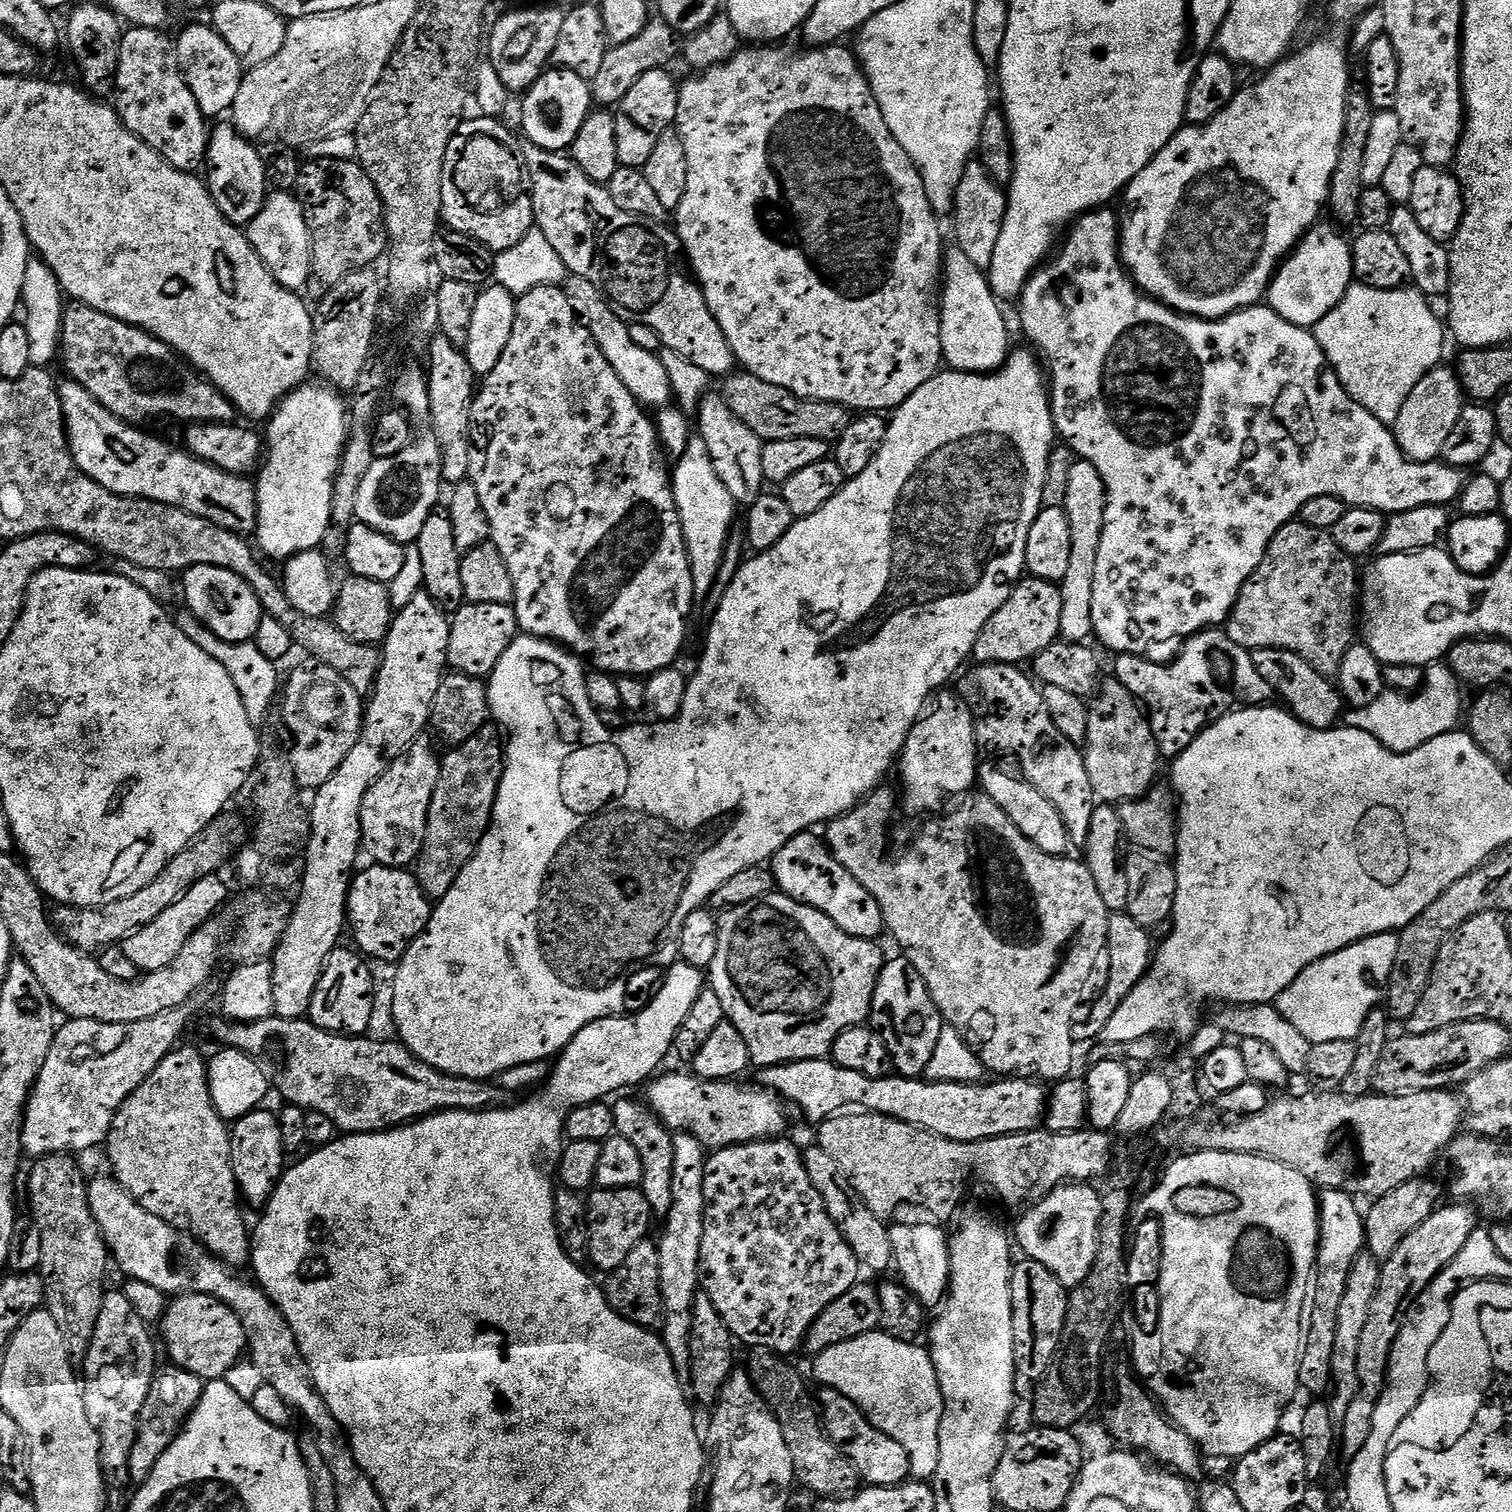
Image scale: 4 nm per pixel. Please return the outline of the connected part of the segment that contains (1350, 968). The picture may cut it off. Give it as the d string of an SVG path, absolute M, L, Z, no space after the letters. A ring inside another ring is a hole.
M1395 932L1362 938L1302 970L1290 986L1274 1002L1281 1015L1312 1044L1355 1040L1366 1022L1366 1014L1382 1000L1381 986L1387 985L1394 958L1398 958L1399 935ZM1376 980L1380 988L1376 985Z

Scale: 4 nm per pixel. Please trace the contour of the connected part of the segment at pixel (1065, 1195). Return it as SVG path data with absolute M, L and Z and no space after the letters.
M1069 1182L1060 1185L1049 1196L1043 1196L1025 1211L1029 1212L1017 1222L1016 1236L1014 1232L1014 1240L1019 1251L1021 1248L1027 1259L1037 1260L1042 1266L1046 1266L1046 1270L1050 1270L1054 1278L1058 1278L1058 1282L1062 1282L1062 1286L1069 1290L1076 1288L1088 1277L1096 1261L1102 1202L1100 1201L1101 1193L1095 1192L1092 1188L1095 1187L1088 1182Z

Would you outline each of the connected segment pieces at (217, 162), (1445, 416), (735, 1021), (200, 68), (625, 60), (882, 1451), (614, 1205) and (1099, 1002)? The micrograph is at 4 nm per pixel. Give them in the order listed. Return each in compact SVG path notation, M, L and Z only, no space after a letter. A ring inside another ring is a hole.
M231 123L213 127L208 142L206 168L209 168L206 183L218 210L230 223L246 226L262 210L264 198L270 191L265 168L265 157L259 148L241 134Z
M1437 366L1429 370L1422 382L1410 390L1410 398L1402 402L1402 410L1394 425L1396 441L1404 457L1415 464L1431 464L1440 460L1442 446L1446 446L1446 438L1450 438L1450 430L1454 430L1458 418L1466 403L1466 393L1460 387L1460 377L1445 366Z
M769 894L754 902L746 902L746 906L727 909L719 917L718 923L718 954L714 954L714 962L706 969L706 980L711 992L718 994L718 1002L722 1002L727 1023L734 1025L738 1034L742 1034L748 1047L748 1059L757 1069L799 1060L823 1060L831 1053L832 1043L838 1038L838 1034L842 1034L847 1028L861 1027L871 1017L876 979L886 963L886 956L880 953L879 943L846 934L826 914L783 894Z
M192 24L175 37L176 53L180 68L184 71L186 82L198 102L205 118L220 116L229 111L238 98L238 86L242 86L245 65L241 64L238 54L216 33L216 29L204 24ZM205 24L205 25L204 25Z
M659 18L649 19L648 25L638 34L638 38L630 38L630 42L622 42L609 47L606 58L602 58L602 67L591 80L592 98L600 106L619 106L622 98L630 94L630 90L642 78L642 74L650 74L650 70L667 69L668 63L678 56L678 36L672 28Z
M824 1390L818 1396L822 1423L828 1437L841 1454L856 1468L861 1481L873 1488L896 1488L909 1479L911 1462L906 1450L882 1430L876 1429L856 1405L841 1393Z
M639 1187L635 1188L596 1188L589 1191L586 1196L586 1203L588 1205L588 1260L596 1268L601 1268L601 1273L607 1274L613 1272L618 1266L622 1266L622 1262L626 1262L626 1254L630 1254L630 1250L634 1250L634 1246L638 1246L638 1242L642 1242L649 1235L648 1227L654 1221L654 1213L650 1202L646 1202L646 1194Z
M1112 914L1108 917L1108 947L1106 949L1106 964L1108 960L1108 981L1104 984L1104 989L1100 992L1100 997L1092 1004L1092 1009L1088 1012L1088 1017L1084 1021L1077 1023L1074 1028L1074 1036L1077 1041L1092 1040L1103 1037L1106 1022L1110 1022L1110 1017L1114 1015L1114 1010L1122 1006L1126 994L1138 986L1138 982L1145 974L1154 959L1154 943L1150 937L1149 929L1138 926L1134 918L1127 914Z

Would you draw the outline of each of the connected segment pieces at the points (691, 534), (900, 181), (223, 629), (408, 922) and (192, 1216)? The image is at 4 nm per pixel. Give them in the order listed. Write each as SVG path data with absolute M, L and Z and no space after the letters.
M693 435L692 439L688 441L688 447L685 448L683 456L679 457L675 464L674 471L670 476L672 493L676 499L676 509L682 522L684 541L686 542L686 550L690 558L692 577L694 578L694 590L697 597L703 598L703 596L707 597L711 593L714 582L720 573L720 564L724 560L724 548L728 545L728 534L734 528L732 515L738 511L738 508L731 494L726 490L726 486L722 486L722 478L718 478L710 454L706 450L706 442L701 436Z
M748 46L729 58L725 64L719 64L715 68L709 68L706 72L693 75L693 80L688 80L679 85L680 97L678 98L678 114L676 115L675 131L680 137L682 146L686 150L686 194L682 194L682 202L674 209L676 224L674 231L680 237L680 245L684 247L685 257L694 273L695 279L704 291L704 297L708 303L708 309L712 311L712 317L722 328L722 334L726 334L726 342L730 342L733 357L740 360L747 371L754 373L758 378L770 382L774 386L782 386L782 390L790 390L795 396L801 396L804 400L825 400L841 404L844 408L855 410L860 414L884 414L889 410L895 410L910 398L910 394L918 391L923 384L930 382L941 371L944 351L940 341L940 298L942 295L942 269L944 267L944 253L946 243L940 237L940 224L930 202L926 198L924 183L920 178L920 172L914 166L914 162L902 150L900 143L894 138L890 126L881 123L878 127L880 107L876 101L876 95L872 93L872 85L869 84L861 61L855 51L848 46L829 46L826 48L812 48L804 50L808 52L787 52L784 46Z
M194 566L183 573L187 611L206 625L209 632L231 644L246 644L255 637L262 609L254 590L230 570L218 566Z
M377 863L371 867L361 867L352 877L352 885L348 887L346 924L350 936L352 932L356 939L355 947L365 957L399 962L408 947L423 934L432 917L434 904L411 871L387 868Z
M177 1047L169 1054L162 1063L154 1070L154 1074L150 1074L150 1078L146 1078L146 1082L142 1082L142 1086L138 1086L138 1090L134 1090L134 1094L130 1094L130 1098L126 1098L126 1102L118 1111L112 1123L112 1129L108 1132L106 1141L106 1149L108 1148L108 1160L112 1163L111 1175L116 1183L121 1184L123 1188L137 1200L143 1208L150 1214L154 1214L158 1218L162 1218L162 1222L166 1222L175 1228L181 1234L193 1236L193 1241L199 1242L207 1251L211 1252L218 1260L223 1260L225 1264L231 1266L239 1266L238 1264L247 1265L252 1254L252 1241L250 1239L250 1228L244 1225L244 1216L240 1213L241 1197L238 1195L236 1187L236 1179L234 1178L234 1170L232 1169L232 1134L229 1125L218 1114L218 1110L211 1100L210 1086L208 1085L208 1064L206 1056L203 1056L196 1048Z

